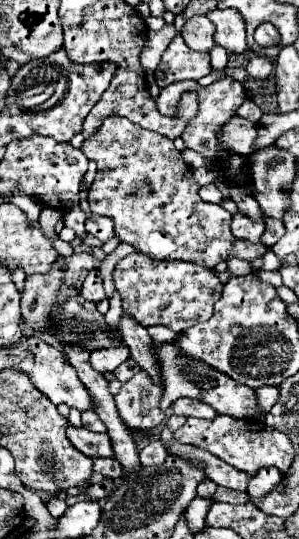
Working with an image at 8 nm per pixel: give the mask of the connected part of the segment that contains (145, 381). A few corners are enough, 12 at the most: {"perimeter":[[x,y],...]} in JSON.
{"perimeter":[[144,370],[114,400],[122,422],[152,432],[166,418],[162,390]]}

